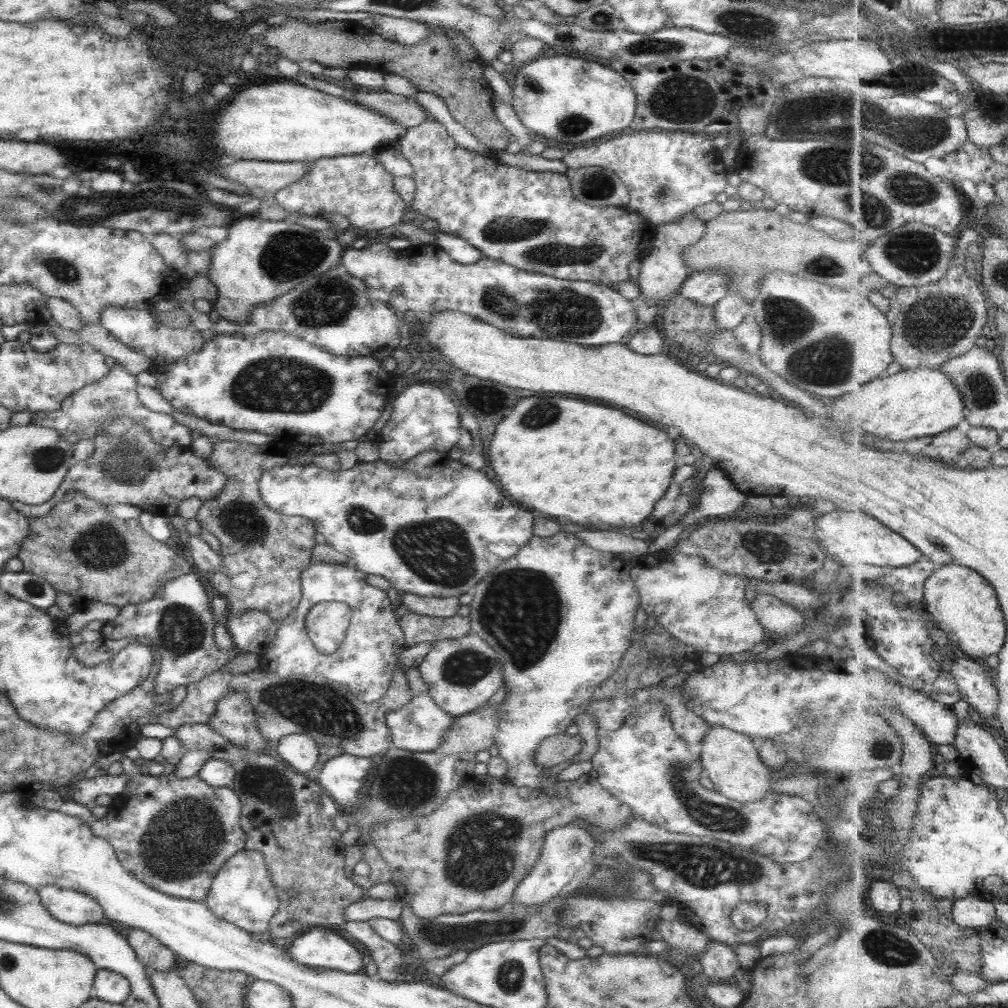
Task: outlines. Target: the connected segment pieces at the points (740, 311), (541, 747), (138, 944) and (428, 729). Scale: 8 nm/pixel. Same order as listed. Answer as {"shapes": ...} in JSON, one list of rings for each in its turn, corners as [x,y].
{"shapes":[[[[725,294],[712,306],[716,328],[731,331],[749,314],[749,304],[738,294]]],[[[555,734],[543,739],[536,746],[532,754],[532,762],[541,768],[550,768],[559,762],[571,760],[572,756],[580,751],[580,748],[581,739],[577,734]]],[[[130,927],[122,931],[136,957],[148,970],[163,972],[178,964],[176,956],[146,932]]],[[[416,667],[405,669],[404,675],[412,695],[405,706],[397,710],[390,710],[385,714],[390,742],[399,750],[408,750],[414,753],[435,750],[440,745],[440,740],[446,730],[450,727],[453,716],[447,714],[436,702],[433,702]]]]}

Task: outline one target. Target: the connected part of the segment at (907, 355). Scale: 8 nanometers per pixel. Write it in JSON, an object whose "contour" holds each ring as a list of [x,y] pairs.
{"contour":[[[952,264],[947,276],[939,282],[889,292],[892,312],[886,314],[893,324],[891,351],[902,371],[939,369],[952,358],[967,354],[980,344],[979,338],[988,335],[984,326],[991,304],[977,280],[967,275],[964,265]]]}

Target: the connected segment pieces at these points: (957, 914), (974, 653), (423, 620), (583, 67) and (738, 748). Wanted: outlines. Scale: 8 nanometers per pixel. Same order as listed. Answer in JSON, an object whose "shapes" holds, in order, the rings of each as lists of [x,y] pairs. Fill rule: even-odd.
{"shapes":[[[[969,895],[954,900],[951,914],[959,926],[969,928],[994,928],[999,925],[991,897]]],[[[961,564],[938,566],[925,585],[923,608],[947,634],[955,649],[971,659],[999,655],[1007,634],[1004,611],[991,582],[976,570]]],[[[415,613],[397,616],[405,647],[419,642],[437,642],[445,639],[461,638],[470,634],[468,616],[454,614],[447,618],[428,617]]],[[[568,51],[557,52],[551,57],[540,54],[538,58],[525,63],[515,73],[511,90],[512,101],[509,105],[529,134],[534,140],[554,145],[562,152],[569,151],[573,146],[611,138],[626,132],[634,115],[636,98],[633,89],[620,74],[605,68],[603,63],[579,60]]],[[[710,726],[703,735],[697,753],[702,772],[721,796],[744,803],[759,800],[772,792],[770,784],[775,774],[761,762],[749,736],[743,736],[725,727]]]]}

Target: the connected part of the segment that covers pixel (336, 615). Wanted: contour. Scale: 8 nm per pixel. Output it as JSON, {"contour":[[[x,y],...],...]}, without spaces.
{"contour":[[[323,601],[309,608],[304,616],[304,629],[315,650],[329,655],[341,645],[349,619],[345,603]]]}

